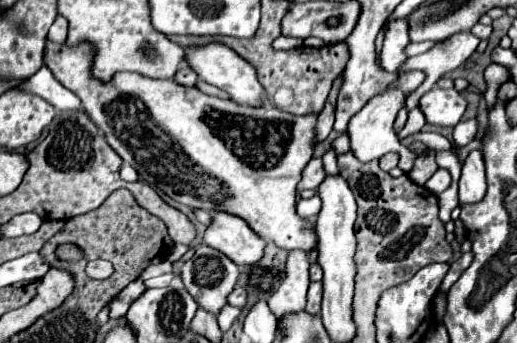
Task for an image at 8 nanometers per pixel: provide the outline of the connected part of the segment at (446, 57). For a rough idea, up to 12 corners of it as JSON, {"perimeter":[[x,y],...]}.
{"perimeter":[[471,31],[455,33],[401,71],[419,69],[425,80],[406,100],[413,109],[435,81],[463,65],[479,45]]}

